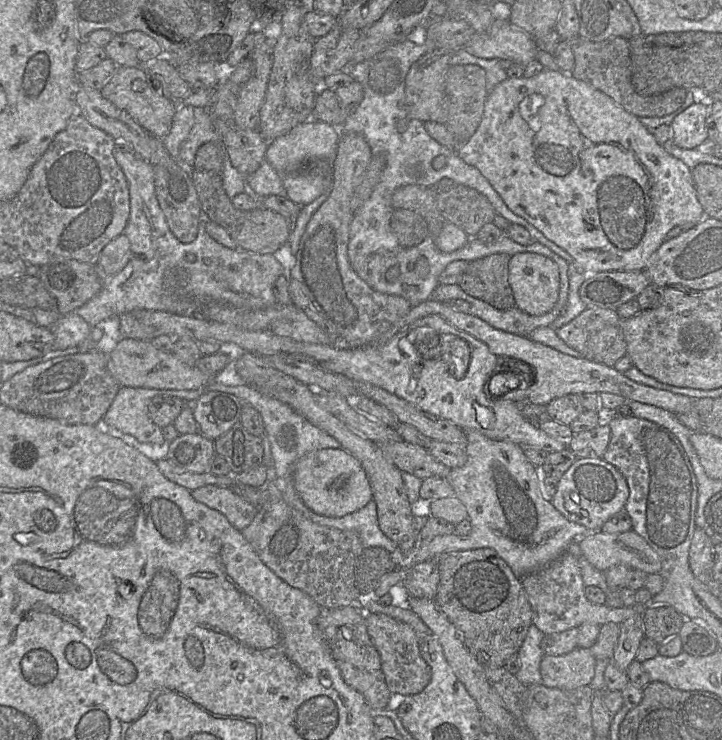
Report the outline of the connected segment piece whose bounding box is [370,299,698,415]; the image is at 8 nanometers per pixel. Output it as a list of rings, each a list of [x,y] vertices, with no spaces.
[[[428,299],[424,302],[421,302],[418,305],[412,306],[409,312],[402,319],[400,319],[387,332],[382,334],[373,343],[370,343],[370,344],[385,344],[390,339],[392,339],[399,331],[407,327],[409,324],[411,324],[415,320],[418,320],[420,318],[423,318],[429,315],[439,315],[444,320],[446,320],[448,323],[456,327],[457,329],[467,332],[468,334],[481,340],[488,346],[490,352],[496,356],[512,357],[512,358],[519,359],[527,363],[533,371],[533,382],[528,390],[526,400],[532,404],[547,405],[552,400],[568,395],[568,394],[581,395],[584,393],[599,394],[599,393],[606,392],[606,393],[611,393],[611,394],[622,396],[625,399],[625,402],[640,402],[644,404],[649,404],[649,405],[653,405],[653,406],[665,409],[667,411],[670,411],[676,415],[681,415],[684,413],[688,413],[691,410],[693,399],[698,399],[698,398],[690,398],[684,395],[674,394],[674,393],[664,391],[664,390],[658,390],[658,389],[649,387],[647,385],[637,383],[627,378],[624,375],[624,373],[617,371],[614,367],[608,367],[604,364],[596,363],[594,361],[590,361],[585,358],[575,358],[570,355],[564,354],[552,347],[546,346],[539,342],[535,342],[527,336],[521,336],[521,335],[517,335],[517,334],[513,334],[513,333],[509,333],[509,332],[505,332],[505,331],[493,328],[488,323],[486,323],[482,319],[472,314],[466,314],[463,312],[456,311],[452,309],[451,307],[449,307],[446,303],[437,301],[434,299]]]

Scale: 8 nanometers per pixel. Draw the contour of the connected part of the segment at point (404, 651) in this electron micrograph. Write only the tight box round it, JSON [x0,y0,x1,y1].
[365,614,431,696]

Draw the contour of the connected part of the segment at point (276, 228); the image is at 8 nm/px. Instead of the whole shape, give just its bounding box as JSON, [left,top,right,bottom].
[192,142,293,254]

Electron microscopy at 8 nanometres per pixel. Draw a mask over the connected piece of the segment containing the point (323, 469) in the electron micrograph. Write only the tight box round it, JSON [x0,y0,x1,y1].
[294,447,373,517]

